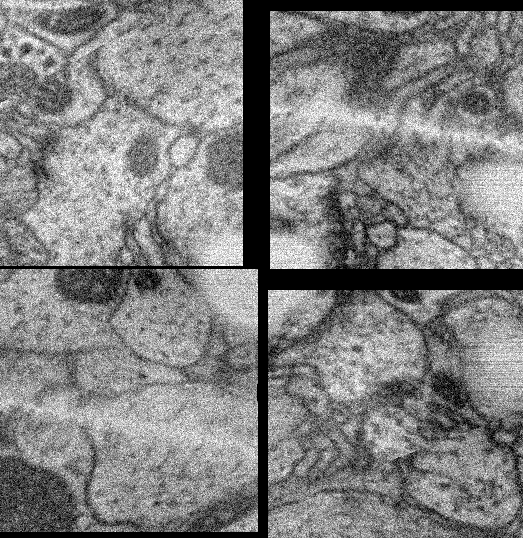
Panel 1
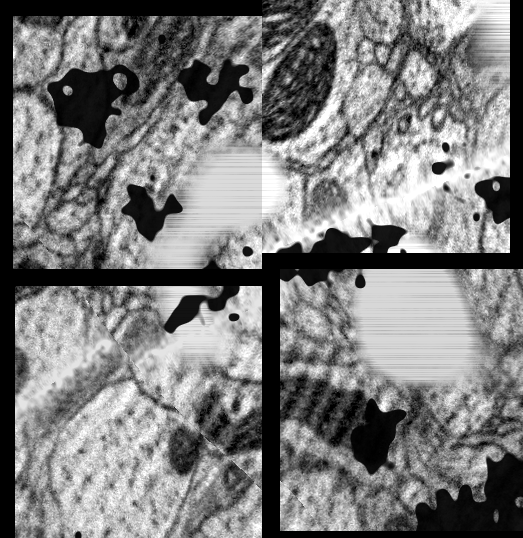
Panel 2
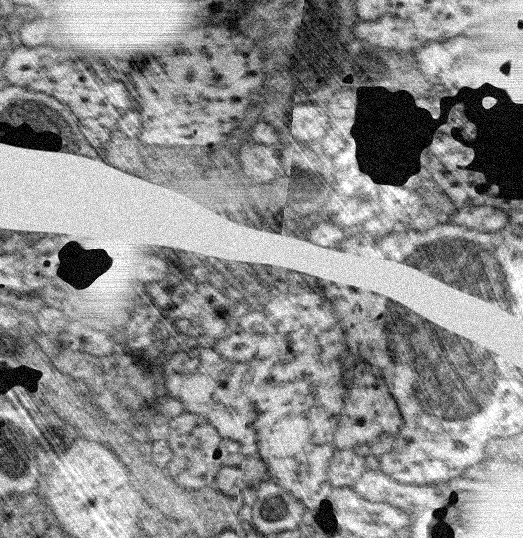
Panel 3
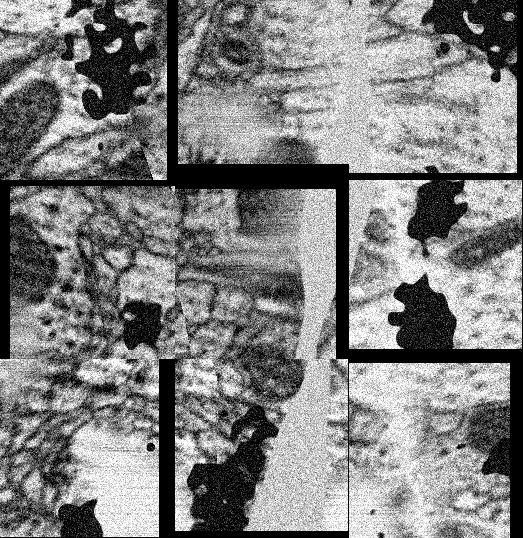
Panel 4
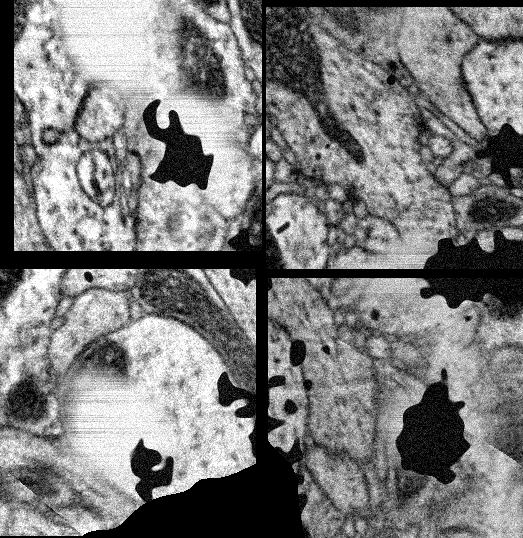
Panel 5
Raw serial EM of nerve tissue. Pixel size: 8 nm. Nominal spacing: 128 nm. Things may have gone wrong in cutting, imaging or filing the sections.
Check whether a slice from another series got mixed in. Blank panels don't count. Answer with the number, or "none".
3

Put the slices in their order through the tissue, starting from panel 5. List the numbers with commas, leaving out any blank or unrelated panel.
5, 2, 1, 4

